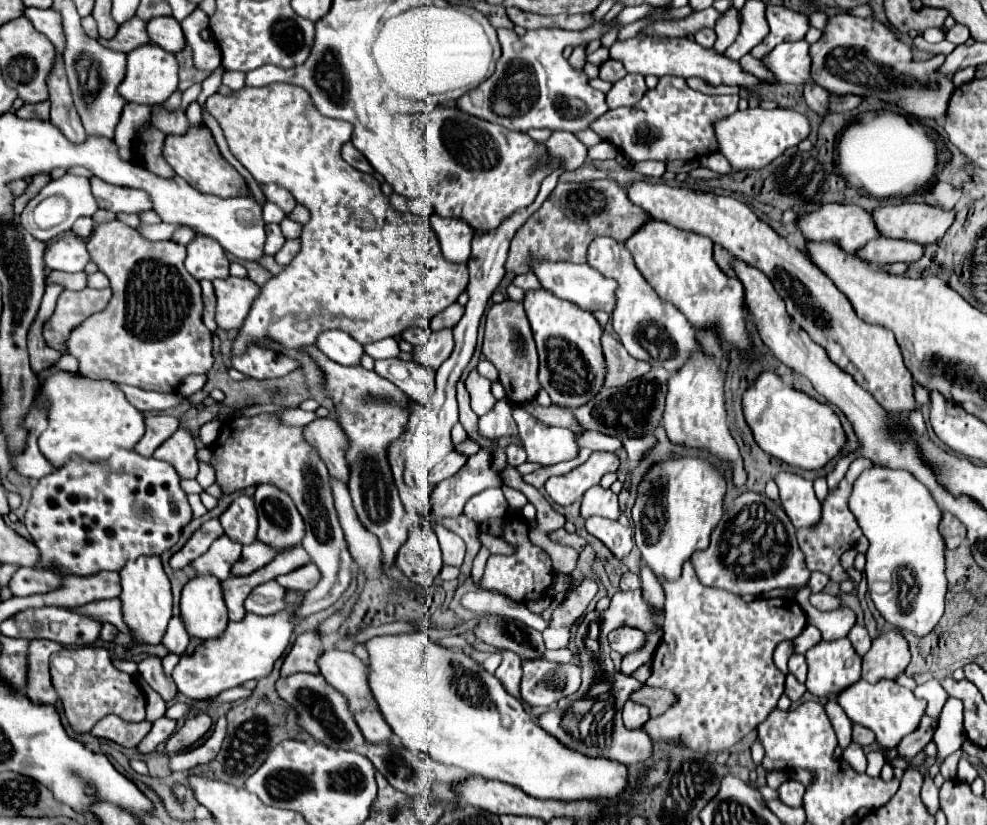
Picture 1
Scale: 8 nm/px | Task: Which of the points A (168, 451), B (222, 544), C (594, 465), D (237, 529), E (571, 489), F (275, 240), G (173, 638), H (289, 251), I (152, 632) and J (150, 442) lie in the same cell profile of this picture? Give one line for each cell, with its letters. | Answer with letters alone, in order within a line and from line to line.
A
B
C E
D
F
G
H
I
J

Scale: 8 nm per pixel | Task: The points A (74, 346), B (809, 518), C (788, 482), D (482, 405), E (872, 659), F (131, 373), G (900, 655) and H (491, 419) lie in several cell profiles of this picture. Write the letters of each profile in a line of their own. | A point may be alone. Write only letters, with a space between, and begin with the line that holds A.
A F
B C
D
E G
H

